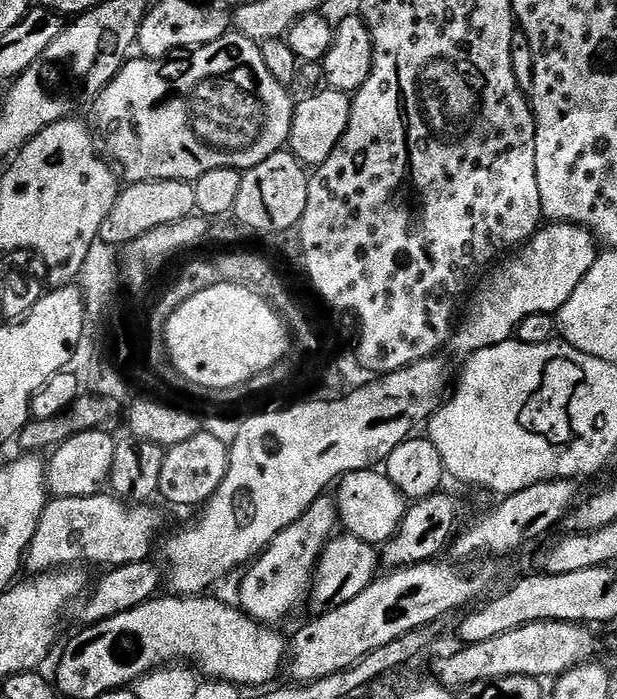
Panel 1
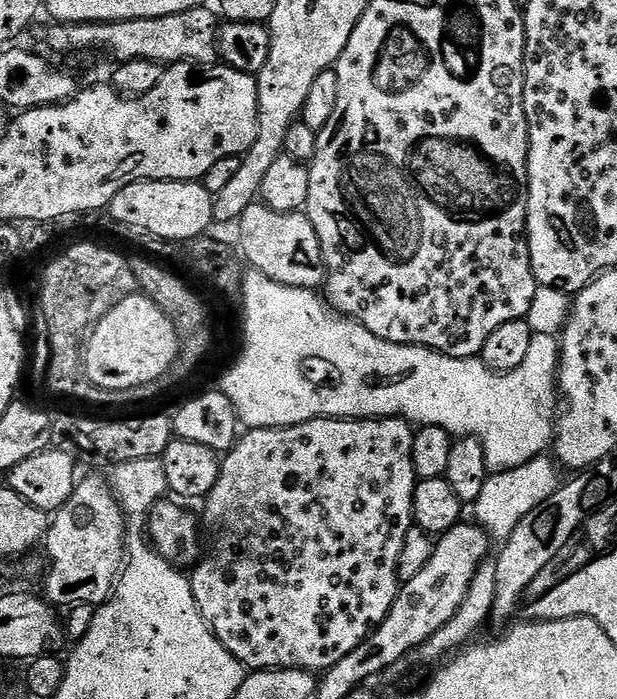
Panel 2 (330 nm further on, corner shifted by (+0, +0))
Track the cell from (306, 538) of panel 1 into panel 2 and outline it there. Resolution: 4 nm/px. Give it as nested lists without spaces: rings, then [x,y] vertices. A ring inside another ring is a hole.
[[[382,416],[382,417],[380,417],[380,419],[379,419],[379,420],[339,420],[339,419],[338,419],[338,418],[322,418],[322,419],[321,419],[321,420],[311,420],[311,421],[310,421],[310,422],[302,422],[302,423],[301,423],[301,424],[295,424],[295,425],[294,425],[294,426],[286,426],[286,427],[285,427],[285,428],[254,428],[254,429],[251,429],[251,430],[248,430],[248,431],[245,431],[245,432],[244,432],[244,433],[243,433],[243,435],[241,435],[241,436],[240,436],[240,437],[239,437],[239,439],[237,439],[237,441],[236,441],[236,443],[235,443],[235,444],[233,444],[233,446],[232,446],[232,449],[231,449],[231,450],[230,450],[230,451],[229,451],[229,452],[227,452],[227,453],[226,453],[226,455],[225,455],[225,456],[224,456],[224,457],[223,457],[223,459],[221,459],[221,461],[220,461],[220,473],[219,473],[219,474],[218,474],[218,482],[214,482],[214,490],[210,490],[210,494],[209,494],[209,495],[208,495],[208,496],[207,496],[207,497],[206,497],[206,499],[205,499],[205,500],[204,500],[204,501],[203,501],[203,504],[202,504],[202,507],[204,507],[204,520],[205,520],[205,521],[204,521],[204,520],[203,520],[203,523],[204,523],[204,524],[205,524],[205,525],[206,525],[206,528],[207,528],[207,524],[206,524],[206,523],[208,523],[208,528],[209,528],[209,530],[210,530],[210,531],[212,531],[212,532],[216,532],[216,531],[218,531],[218,530],[219,530],[219,528],[220,528],[220,496],[268,496],[268,497],[266,497],[266,498],[265,498],[265,500],[264,500],[264,501],[262,501],[262,502],[261,502],[261,504],[260,504],[260,508],[256,508],[256,509],[254,509],[254,510],[253,510],[253,512],[252,512],[252,513],[250,513],[250,514],[249,514],[249,516],[248,516],[248,525],[246,525],[246,526],[245,526],[245,528],[244,528],[244,545],[242,545],[242,546],[241,546],[241,548],[228,548],[228,549],[226,549],[226,550],[225,550],[225,552],[224,552],[224,553],[222,553],[222,554],[221,554],[221,556],[219,556],[219,554],[218,554],[218,553],[216,553],[216,552],[208,552],[208,551],[205,551],[205,552],[204,552],[204,553],[203,553],[203,556],[202,556],[202,559],[201,559],[201,560],[200,560],[200,561],[199,561],[199,563],[197,563],[197,564],[196,564],[196,565],[195,565],[195,567],[193,567],[193,568],[192,568],[192,569],[191,569],[191,572],[190,572],[190,579],[191,579],[191,582],[192,582],[192,593],[193,593],[193,594],[194,594],[194,602],[198,602],[198,610],[199,610],[199,611],[200,611],[200,613],[201,613],[201,614],[202,614],[202,618],[203,618],[203,619],[204,619],[204,620],[205,620],[205,622],[206,622],[206,623],[208,623],[208,628],[209,628],[209,629],[210,629],[210,631],[211,631],[211,632],[213,632],[213,634],[215,634],[215,635],[216,635],[216,637],[217,637],[217,638],[218,638],[218,642],[222,642],[222,646],[226,646],[226,650],[230,650],[230,654],[231,654],[231,655],[232,655],[232,657],[233,657],[233,658],[234,658],[234,659],[235,659],[235,660],[236,660],[236,661],[237,661],[237,662],[238,662],[238,663],[239,663],[239,664],[243,664],[243,665],[244,665],[244,667],[245,667],[245,669],[248,669],[248,670],[263,670],[263,669],[266,669],[266,668],[302,668],[302,669],[305,669],[305,670],[307,670],[307,671],[309,671],[309,672],[311,672],[311,673],[313,673],[313,674],[320,674],[320,673],[323,673],[323,672],[324,672],[324,671],[325,671],[325,670],[326,670],[326,669],[327,669],[327,668],[329,668],[329,667],[330,667],[330,666],[334,666],[334,662],[342,662],[342,658],[346,658],[346,654],[350,654],[350,650],[354,650],[354,649],[355,649],[355,648],[356,648],[356,647],[358,647],[358,645],[359,645],[359,644],[361,644],[361,643],[362,643],[362,641],[364,641],[364,639],[365,639],[365,638],[366,638],[366,637],[367,637],[367,636],[369,636],[369,634],[371,634],[371,632],[372,632],[372,631],[373,631],[373,630],[374,630],[374,629],[375,629],[375,628],[376,628],[376,627],[378,627],[378,626],[379,626],[379,625],[380,625],[380,624],[381,624],[381,623],[382,623],[382,621],[383,621],[383,620],[384,620],[384,619],[385,619],[385,618],[386,618],[386,614],[390,614],[390,608],[391,608],[391,607],[392,607],[392,606],[394,606],[394,602],[395,602],[395,601],[396,601],[396,599],[397,599],[397,598],[398,598],[398,594],[399,594],[399,593],[400,593],[400,589],[401,589],[401,587],[402,587],[402,581],[401,581],[401,578],[400,578],[400,575],[399,575],[399,574],[398,574],[398,558],[399,558],[399,557],[400,557],[400,555],[401,555],[401,554],[402,554],[402,546],[403,546],[403,545],[404,545],[404,543],[405,543],[405,542],[406,542],[406,534],[407,534],[407,533],[408,533],[408,531],[409,531],[409,530],[411,530],[411,528],[413,528],[413,527],[414,527],[414,521],[413,521],[413,518],[412,518],[412,495],[413,495],[413,494],[414,494],[414,490],[415,490],[415,489],[416,489],[416,481],[417,481],[417,479],[418,479],[418,477],[417,477],[417,475],[416,475],[416,471],[415,471],[415,470],[414,470],[414,462],[413,462],[413,461],[412,461],[412,451],[413,451],[413,450],[414,450],[414,428],[413,428],[413,425],[411,425],[411,424],[409,424],[409,423],[408,423],[408,421],[407,421],[407,420],[402,420],[402,419],[400,419],[400,417],[399,417],[399,416]]]

